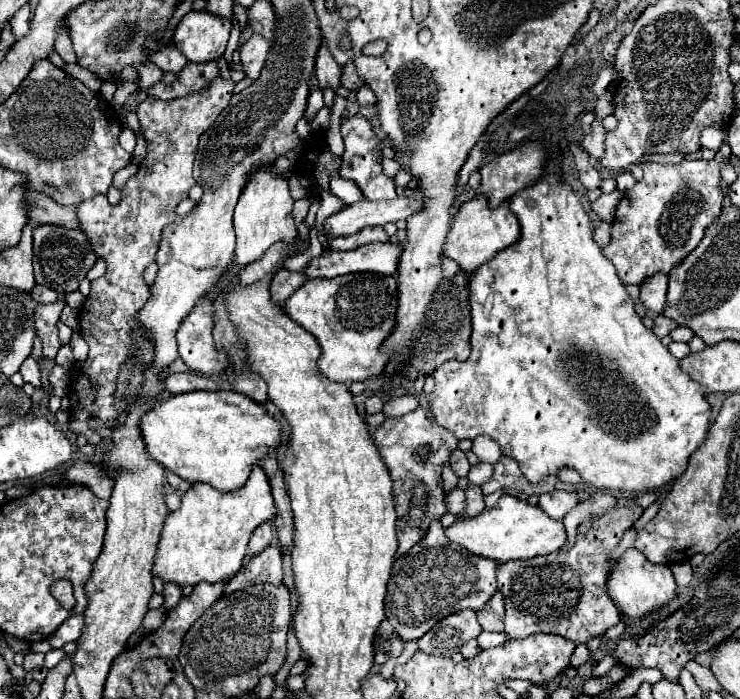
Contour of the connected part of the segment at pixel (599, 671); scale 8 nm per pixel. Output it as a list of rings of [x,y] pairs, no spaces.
[[[605,655],[595,667],[593,667],[593,677],[603,677],[613,665],[615,665],[617,661],[615,661],[615,657],[611,657],[611,655]]]

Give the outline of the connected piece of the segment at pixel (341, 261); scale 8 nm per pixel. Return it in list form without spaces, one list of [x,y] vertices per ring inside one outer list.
[[[369,243],[353,251],[339,251],[329,247],[319,257],[307,263],[305,275],[309,279],[315,277],[333,279],[337,275],[361,273],[361,271],[391,275],[397,269],[399,255],[401,255],[401,247],[391,243]]]

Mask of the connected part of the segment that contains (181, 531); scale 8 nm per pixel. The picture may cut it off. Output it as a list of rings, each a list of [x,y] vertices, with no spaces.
[[[253,467],[241,489],[229,493],[221,493],[207,483],[193,483],[181,497],[181,507],[171,511],[165,521],[153,575],[163,583],[177,583],[179,587],[195,587],[201,581],[221,583],[233,577],[243,565],[253,529],[273,519],[275,513],[267,475],[259,467]]]

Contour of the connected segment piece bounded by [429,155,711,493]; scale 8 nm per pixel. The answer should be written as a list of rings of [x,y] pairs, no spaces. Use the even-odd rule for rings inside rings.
[[[555,155],[547,157],[547,163],[543,167],[545,171],[543,177],[535,181],[533,185],[529,185],[525,191],[509,197],[509,209],[519,217],[519,225],[521,225],[519,241],[499,251],[491,261],[487,261],[485,265],[481,265],[469,275],[469,307],[473,317],[471,355],[465,363],[445,361],[443,365],[439,365],[437,371],[433,371],[435,389],[429,395],[431,413],[437,419],[437,423],[453,431],[457,439],[467,439],[467,437],[473,439],[477,435],[489,435],[491,439],[495,439],[501,445],[503,455],[509,455],[519,463],[521,473],[531,485],[537,485],[541,477],[557,475],[559,469],[569,467],[569,469],[575,469],[587,485],[597,487],[601,491],[605,489],[627,491],[627,493],[655,491],[675,481],[677,477],[681,477],[681,473],[685,473],[687,459],[693,455],[695,449],[701,447],[701,443],[707,437],[707,431],[711,425],[711,405],[707,403],[701,385],[693,381],[679,367],[679,361],[667,351],[667,347],[663,347],[663,343],[653,335],[653,331],[643,325],[641,317],[635,311],[633,299],[629,297],[629,293],[621,285],[621,279],[615,273],[613,263],[603,255],[603,251],[595,243],[589,213],[585,211],[573,187],[563,179],[559,163],[561,161]],[[597,389],[627,389],[627,393],[623,397],[617,397],[617,395],[599,397]]]

